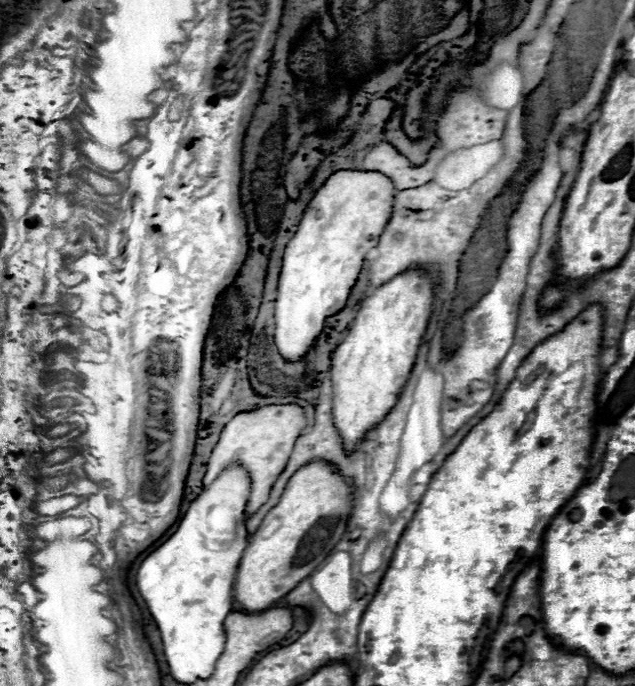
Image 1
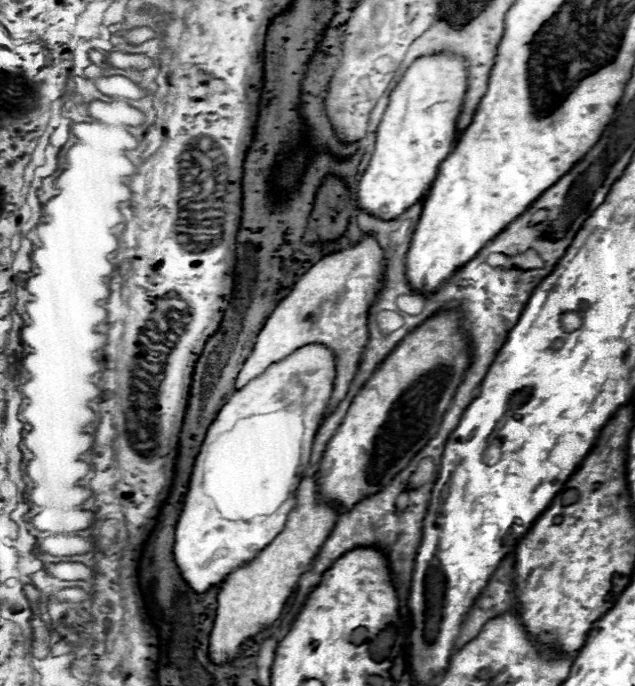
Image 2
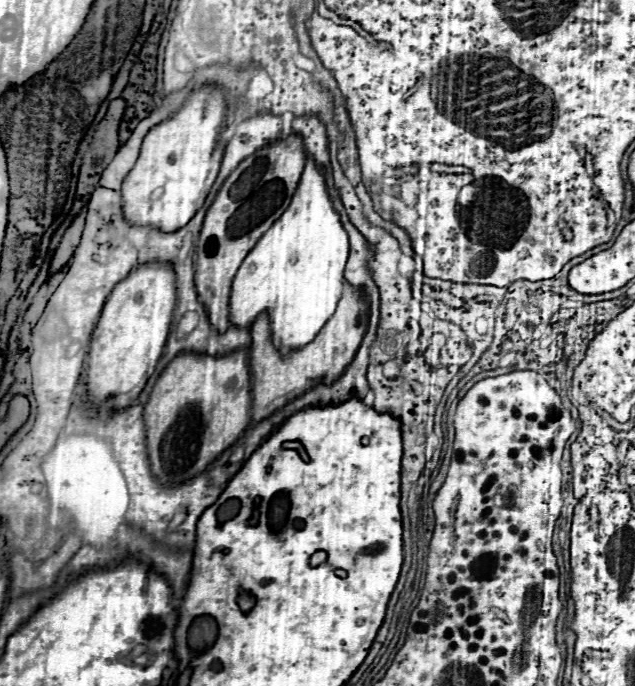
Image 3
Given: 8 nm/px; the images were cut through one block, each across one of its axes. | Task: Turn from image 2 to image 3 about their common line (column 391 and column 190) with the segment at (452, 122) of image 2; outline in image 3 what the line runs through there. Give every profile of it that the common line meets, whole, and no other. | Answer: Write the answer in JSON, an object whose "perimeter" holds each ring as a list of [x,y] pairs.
{"perimeter":[[[202,86],[200,90],[192,92],[184,106],[170,118],[160,124],[156,124],[148,136],[142,142],[140,158],[136,160],[132,172],[122,182],[122,212],[124,218],[128,220],[130,226],[150,226],[160,232],[176,232],[182,226],[186,226],[192,216],[202,208],[216,176],[220,170],[220,160],[222,160],[222,148],[218,146],[220,134],[224,132],[222,118],[224,118],[226,102],[224,102],[224,92],[216,86]]]}

